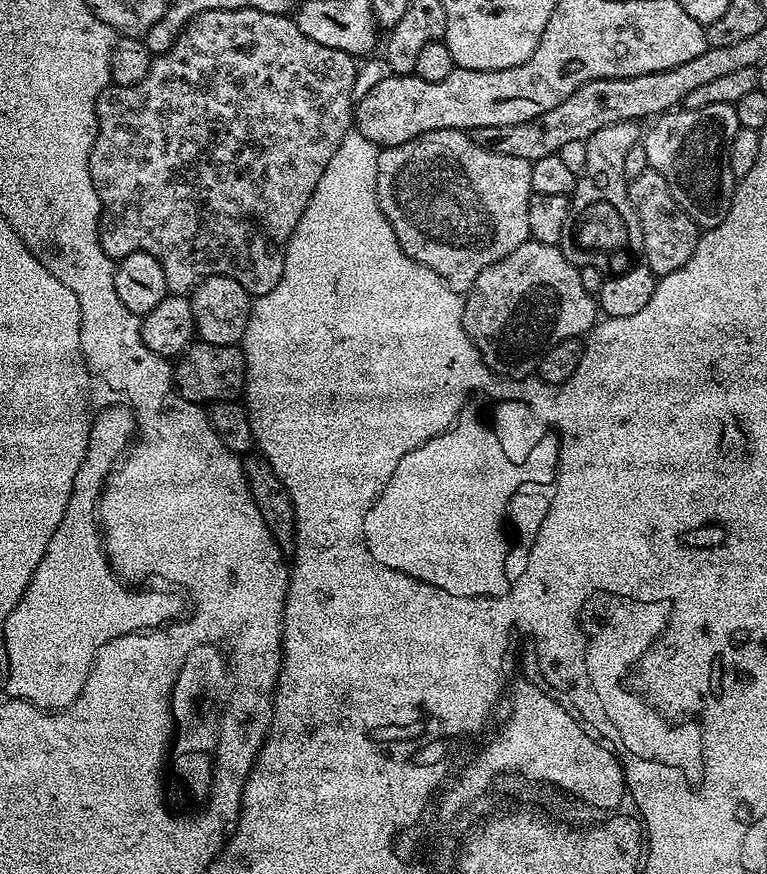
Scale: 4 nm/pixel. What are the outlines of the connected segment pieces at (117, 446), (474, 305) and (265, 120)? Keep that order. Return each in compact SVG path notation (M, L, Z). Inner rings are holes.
M124 406L111 407L109 412L102 410L96 427L90 434L90 446L86 450L86 458L78 468L74 490L64 515L65 520L54 532L54 538L50 540L50 546L46 548L46 554L38 564L38 570L34 572L34 578L26 590L28 597L25 604L20 605L16 617L8 622L13 697L33 698L37 695L36 691L48 692L46 704L68 704L68 700L72 700L72 696L80 692L80 684L84 684L84 672L88 672L88 664L92 664L92 652L96 652L96 648L100 648L104 640L112 640L112 636L120 636L120 632L132 632L132 628L148 628L148 624L160 630L171 625L181 615L180 600L174 593L135 592L132 589L135 587L121 580L112 569L112 564L104 552L104 538L99 523L84 524L84 516L92 521L97 519L97 505L104 492L104 485L108 483L114 465L121 461L133 443L135 437L133 421L134 414L124 411Z
M524 240L518 250L506 254L498 262L486 266L463 297L464 329L484 359L484 364L500 376L510 380L531 377L539 369L542 358L558 342L566 338L580 338L592 331L598 323L598 300L582 286L580 268L564 256L555 244Z
M253 8L199 12L177 35L172 48L153 59L142 82L109 86L96 100L96 141L90 154L90 172L102 205L102 250L116 262L135 252L154 254L166 274L168 291L172 294L187 293L207 276L234 278L234 282L238 282L238 286L245 288L253 298L270 294L282 278L284 250L318 186L318 178L326 174L326 166L330 166L334 150L342 146L342 138L346 138L353 127L352 91L357 71L358 64L353 57L330 46L318 46L318 42L314 42L314 38L306 38L306 34L298 30L295 19L287 15Z

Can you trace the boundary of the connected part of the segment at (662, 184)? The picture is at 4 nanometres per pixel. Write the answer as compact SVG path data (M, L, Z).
M649 167L638 174L638 178L628 181L628 197L642 226L642 260L648 265L648 269L659 278L686 266L686 262L690 262L690 254L694 254L696 249L698 229L690 214L686 214L686 210L682 210L682 206L674 202L674 194L670 194L666 178Z

